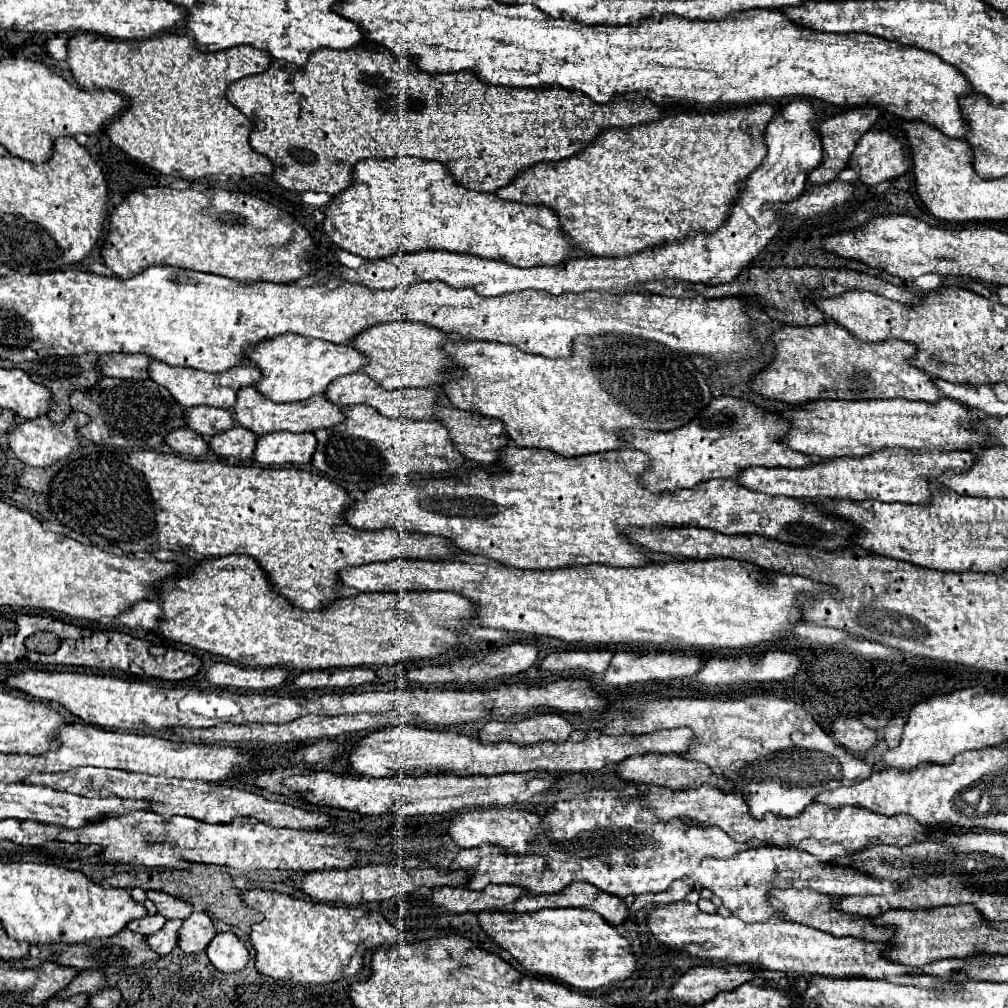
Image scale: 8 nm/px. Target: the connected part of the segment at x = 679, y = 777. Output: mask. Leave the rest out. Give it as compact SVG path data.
M648 753L643 755L634 755L626 758L624 762L618 764L618 776L636 782L636 784L650 784L650 786L666 786L670 790L686 790L686 788L698 788L702 784L714 784L726 792L734 790L734 784L728 782L724 776L716 776L706 764L696 762L696 760L686 760L680 754L660 754Z

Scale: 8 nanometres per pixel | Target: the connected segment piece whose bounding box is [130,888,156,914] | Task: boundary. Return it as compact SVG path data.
M134 888L130 894L132 894L132 898L134 898L136 902L140 902L140 904L142 904L142 906L148 910L148 914L156 914L156 908L154 908L154 904L152 904L152 902L146 898L146 892L144 892L144 890L140 890L140 888Z

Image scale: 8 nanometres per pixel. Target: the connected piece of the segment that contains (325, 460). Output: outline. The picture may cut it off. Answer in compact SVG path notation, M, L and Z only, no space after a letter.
M362 404L346 406L344 416L344 422L314 432L318 448L314 450L312 466L348 494L360 494L380 482L392 482L394 476L444 476L464 466L464 456L456 452L448 430L436 420L386 418Z

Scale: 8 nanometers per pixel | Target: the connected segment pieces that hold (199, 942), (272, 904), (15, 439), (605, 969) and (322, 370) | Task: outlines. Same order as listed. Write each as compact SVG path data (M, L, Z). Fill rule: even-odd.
M192 912L178 930L178 948L186 954L196 954L206 950L210 940L214 938L216 928L206 912Z
M262 888L242 890L242 898L264 914L264 920L250 930L250 942L256 950L256 970L276 980L328 984L342 976L356 976L366 950L398 942L398 930L382 914L358 906L332 906Z
M72 410L70 416L66 416L66 420L62 420L62 424L54 424L48 416L36 416L32 420L26 420L24 424L14 426L6 436L8 436L8 448L12 450L12 454L28 464L28 466L50 466L56 460L68 458L70 452L78 450L78 434L76 430L80 426L84 426L88 422L88 416L84 416L82 412Z
M562 908L540 910L536 914L482 910L478 912L478 924L500 948L508 950L526 972L550 976L576 990L596 990L606 984L618 984L626 980L636 966L628 940L602 920L602 916L590 910Z
M276 336L274 340L266 340L266 344L246 348L246 360L250 360L262 372L262 378L254 384L254 388L272 402L300 402L322 394L326 384L330 384L334 378L358 372L366 364L366 356L354 352L354 348L348 344L306 340L304 336Z

